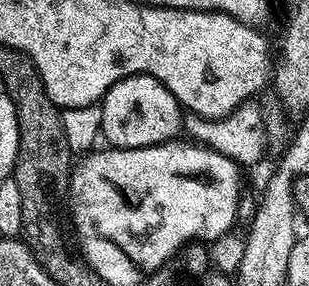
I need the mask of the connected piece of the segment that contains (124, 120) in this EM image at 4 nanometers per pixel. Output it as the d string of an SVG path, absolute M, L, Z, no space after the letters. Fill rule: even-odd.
M138 73L132 77L120 77L119 82L112 85L110 91L103 95L102 136L107 137L106 144L116 149L140 149L150 145L162 145L165 141L176 140L184 128L184 110L174 93L170 93L165 85L148 73Z

